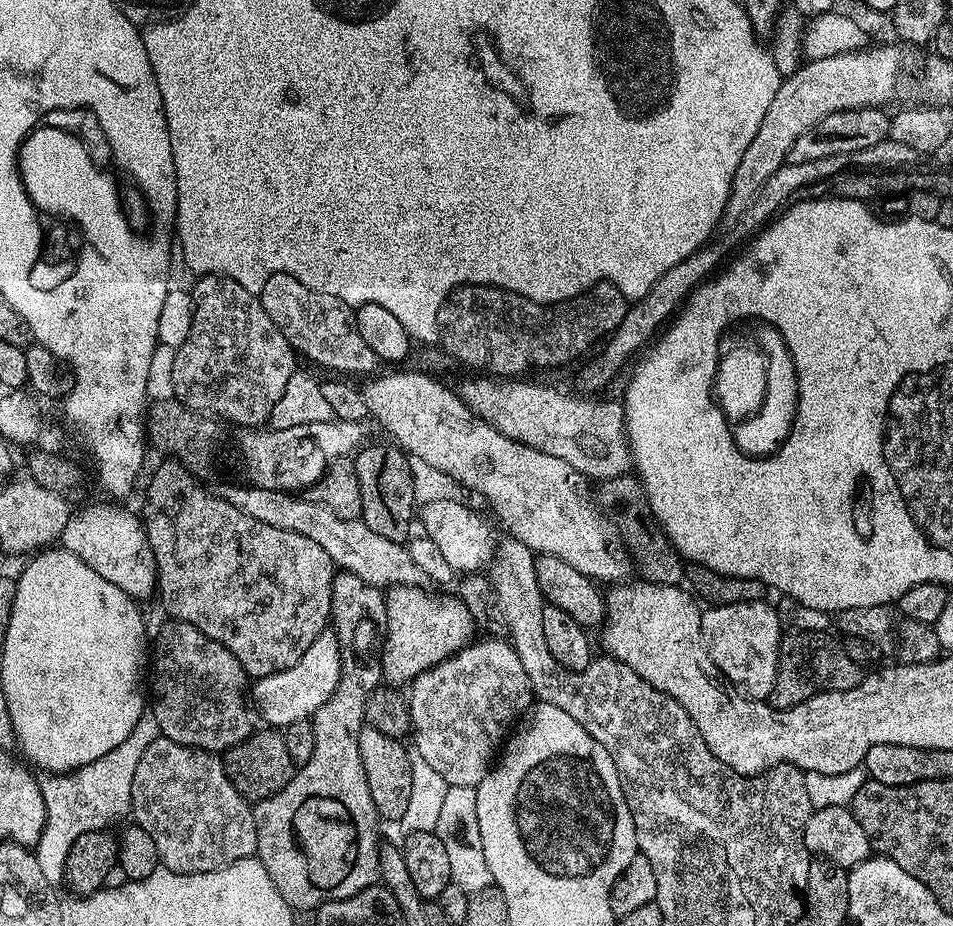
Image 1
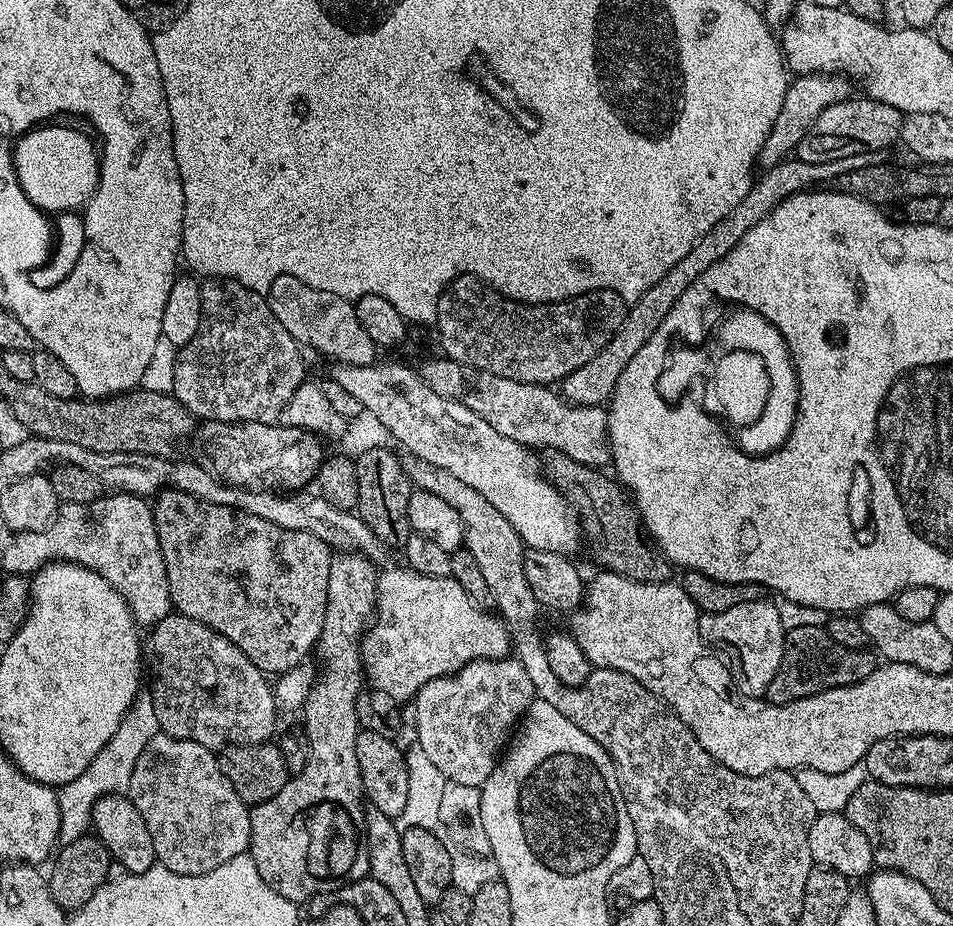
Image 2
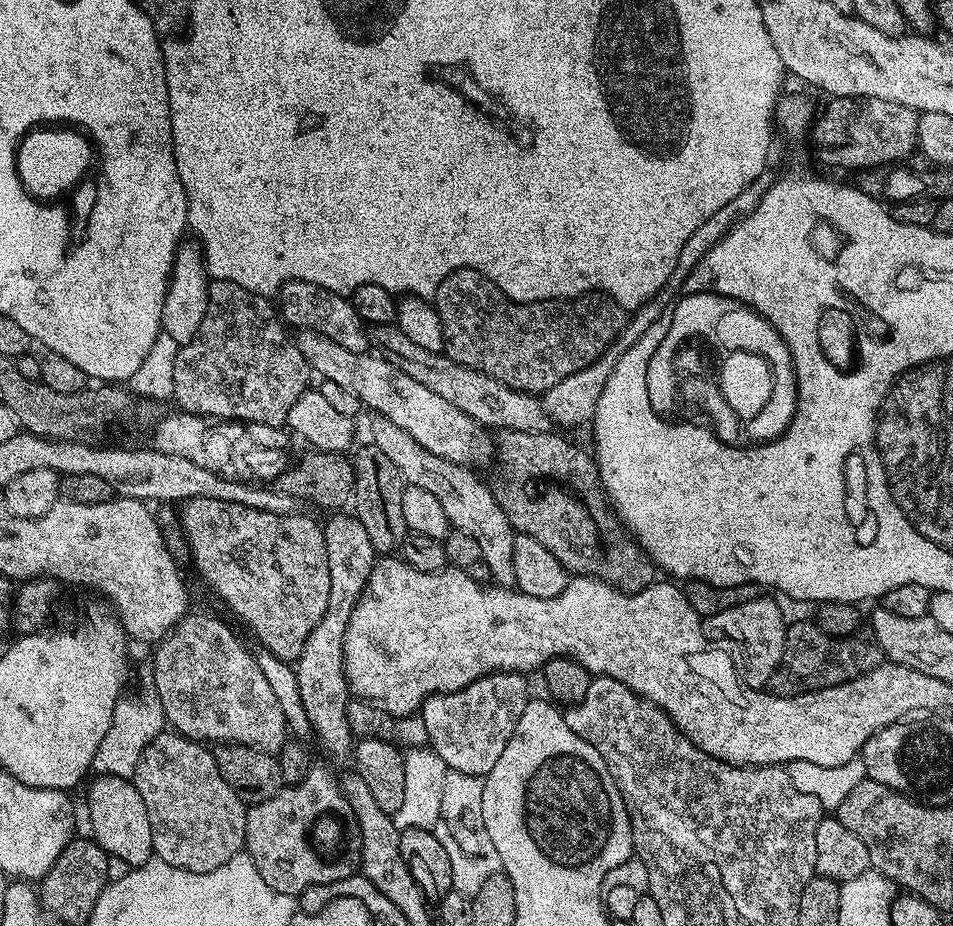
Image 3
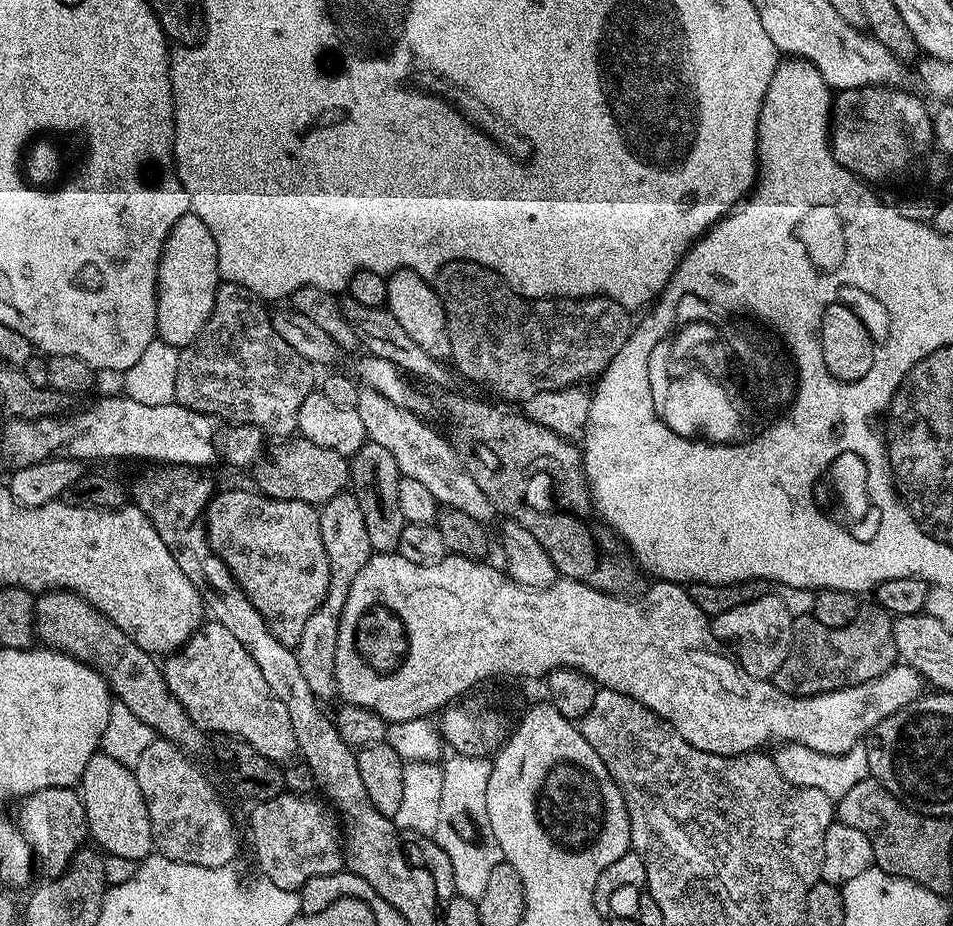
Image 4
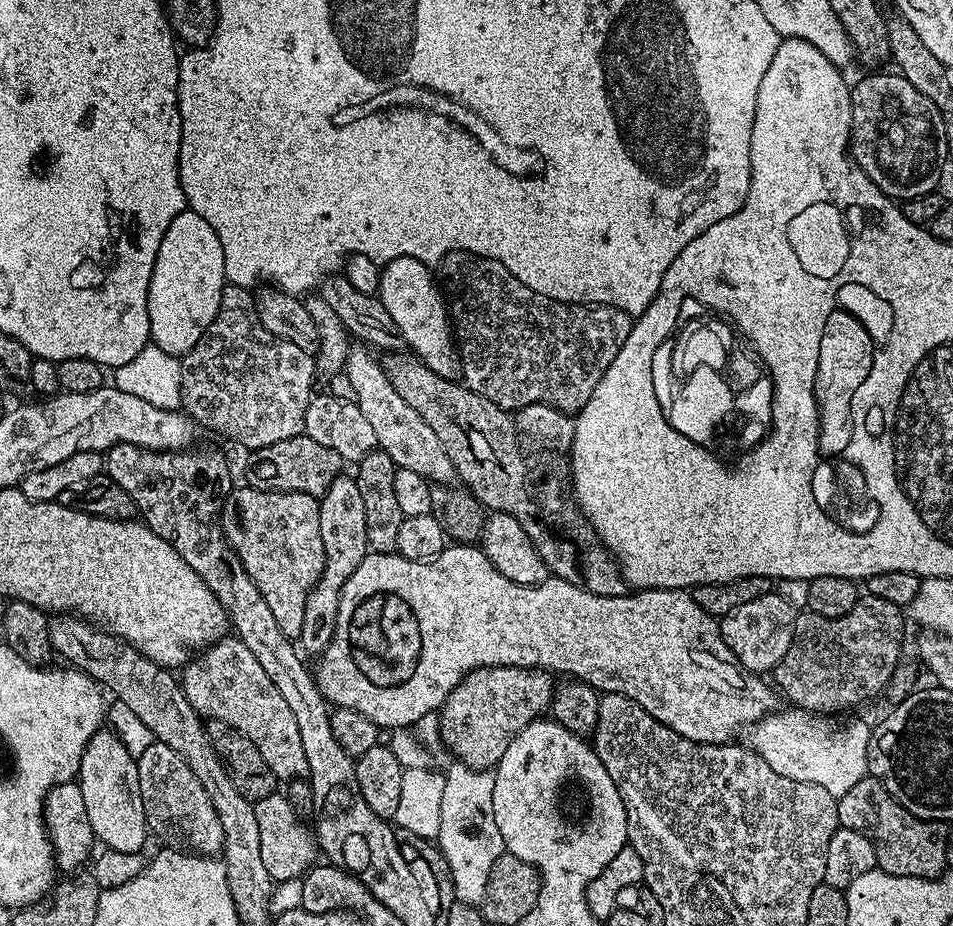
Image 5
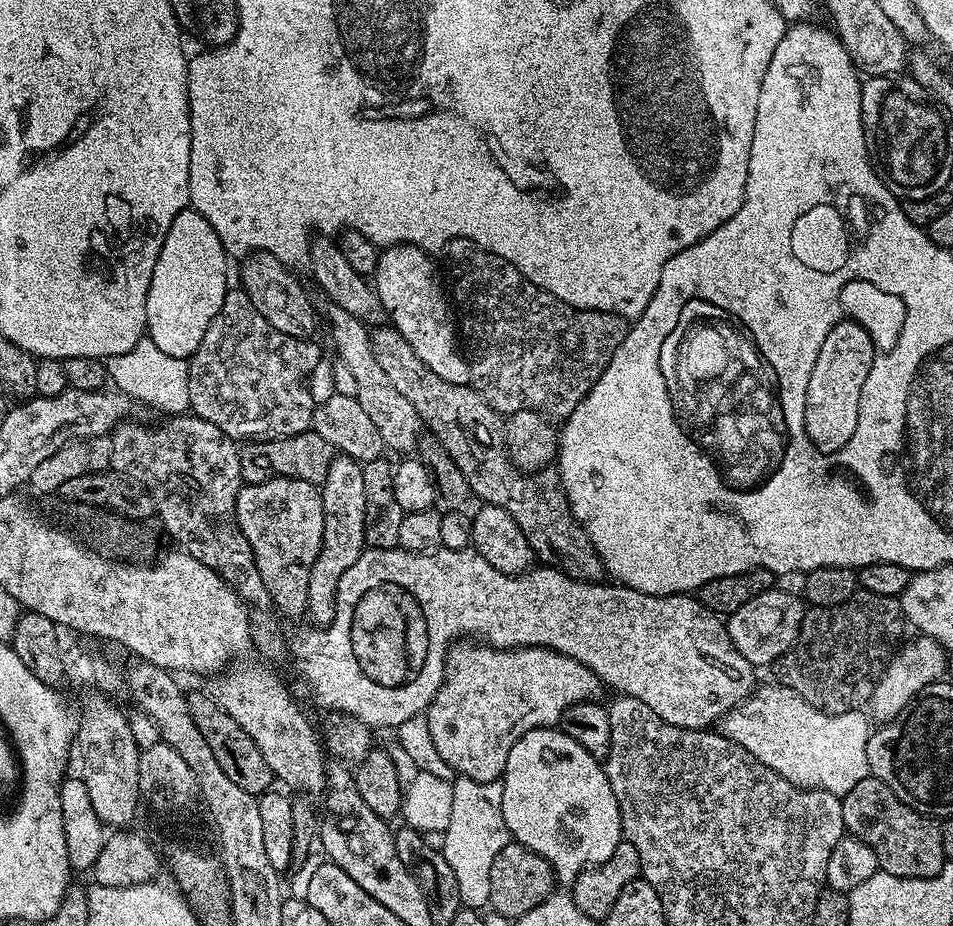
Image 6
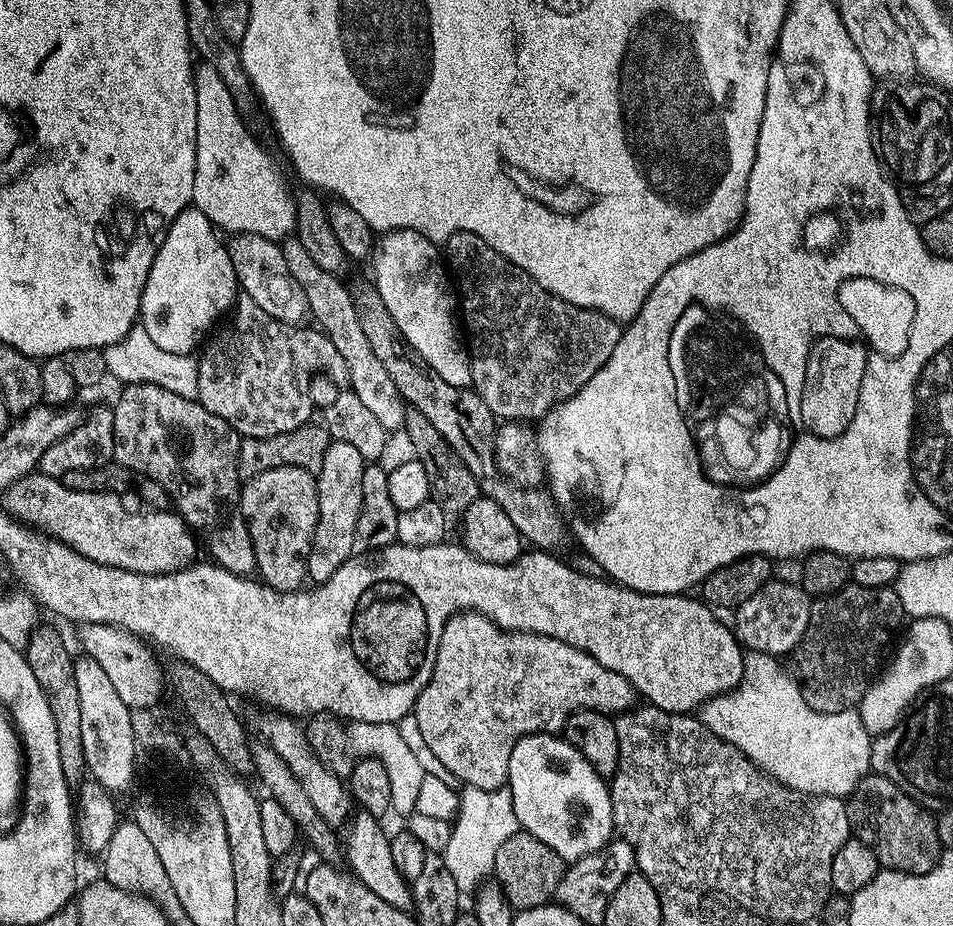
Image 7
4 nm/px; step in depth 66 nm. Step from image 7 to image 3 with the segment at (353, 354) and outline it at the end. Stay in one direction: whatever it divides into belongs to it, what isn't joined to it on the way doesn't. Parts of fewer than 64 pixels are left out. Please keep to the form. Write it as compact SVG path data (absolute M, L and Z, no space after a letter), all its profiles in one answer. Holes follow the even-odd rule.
M383 418L373 419L371 443L394 466L398 466L398 474L402 474L405 484L422 486L422 490L434 494L438 502L442 502L442 510L446 510L446 518L449 525L455 531L470 534L474 542L482 550L482 558L488 567L488 575L497 585L515 585L514 578L514 542L517 533L512 523L506 518L502 506L496 501L496 493L479 480L475 471L469 470L463 464L455 464L446 458L440 458L438 454L432 454L426 450L426 446L418 446L402 426L394 426L394 422Z

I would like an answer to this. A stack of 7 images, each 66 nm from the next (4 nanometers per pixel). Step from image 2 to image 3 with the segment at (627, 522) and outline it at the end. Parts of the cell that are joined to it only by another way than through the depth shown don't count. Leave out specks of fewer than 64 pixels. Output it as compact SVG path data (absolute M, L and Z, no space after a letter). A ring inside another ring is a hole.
M514 430L513 432L501 431L495 437L494 448L498 453L498 464L500 460L500 473L496 476L496 484L494 483L494 491L496 493L496 501L502 506L502 510L506 514L506 518L512 523L513 529L517 533L534 538L538 542L542 542L542 546L546 546L546 550L550 550L550 554L554 554L554 558L558 558L558 562L562 562L562 566L570 574L591 574L596 580L601 580L607 584L613 584L619 592L641 592L649 588L651 584L657 583L658 569L656 562L648 557L648 553L644 551L644 547L636 541L636 537L632 535L624 526L624 521L616 515L613 505L610 503L608 495L604 493L604 488L600 484L600 471L596 465L595 455L591 451L588 452L584 448L579 448L576 444L571 444L564 435L556 430L545 430L542 432L523 432L522 430Z

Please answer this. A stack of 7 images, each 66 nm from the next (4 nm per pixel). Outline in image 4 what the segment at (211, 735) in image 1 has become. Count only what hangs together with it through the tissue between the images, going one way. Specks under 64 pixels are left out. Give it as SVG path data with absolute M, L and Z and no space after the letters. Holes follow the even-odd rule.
M213 620L207 621L196 629L195 634L178 652L171 653L165 660L167 661L163 661L162 667L171 693L178 698L191 720L205 733L238 736L275 764L289 763L297 755L297 739L294 738L294 728L286 706L267 685L262 670L250 652L226 626Z

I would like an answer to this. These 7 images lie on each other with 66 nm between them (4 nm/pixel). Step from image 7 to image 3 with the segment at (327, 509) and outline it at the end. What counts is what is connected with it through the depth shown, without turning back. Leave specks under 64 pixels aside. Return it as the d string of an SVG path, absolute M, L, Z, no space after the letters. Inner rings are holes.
M344 514L333 515L336 517L323 525L326 558L330 562L330 602L326 602L322 622L310 630L310 638L306 638L306 646L302 646L302 654L294 661L306 716L310 718L313 733L317 737L320 735L321 742L328 747L332 756L344 756L347 752L349 755L354 748L354 737L348 721L350 693L344 673L344 639L346 626L350 626L350 614L354 614L354 606L364 592L372 567L378 559L376 547L370 542L370 534L366 534L366 526L362 526L355 515L340 515Z

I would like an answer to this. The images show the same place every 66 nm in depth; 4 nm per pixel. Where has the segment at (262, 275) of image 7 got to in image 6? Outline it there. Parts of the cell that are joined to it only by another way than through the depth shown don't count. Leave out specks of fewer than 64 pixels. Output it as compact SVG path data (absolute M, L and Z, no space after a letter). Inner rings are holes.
M256 250L243 261L244 269L240 272L239 283L244 293L254 302L258 314L274 326L282 334L290 334L299 340L311 337L318 324L318 308L310 297L304 293L304 288L291 276L289 267L272 256L271 251Z

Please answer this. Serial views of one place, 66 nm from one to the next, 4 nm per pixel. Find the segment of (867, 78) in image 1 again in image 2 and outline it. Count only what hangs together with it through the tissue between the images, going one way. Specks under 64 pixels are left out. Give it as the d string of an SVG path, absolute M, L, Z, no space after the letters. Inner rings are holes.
M815 72L809 76L796 76L795 79L785 87L784 97L782 98L782 110L776 112L776 121L766 134L766 142L762 146L758 157L758 164L761 169L772 168L780 164L783 160L789 159L796 151L796 145L804 137L804 131L822 114L826 106L834 102L842 102L849 99L849 81L840 74L821 74Z

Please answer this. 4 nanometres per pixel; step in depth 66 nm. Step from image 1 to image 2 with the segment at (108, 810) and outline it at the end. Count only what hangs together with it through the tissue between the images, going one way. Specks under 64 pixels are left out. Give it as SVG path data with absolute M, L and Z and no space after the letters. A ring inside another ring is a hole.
M144 690L136 695L130 710L122 718L118 730L114 730L114 738L98 750L94 762L78 778L68 784L59 785L56 797L60 807L60 838L61 845L74 842L74 838L85 835L92 828L92 811L103 796L114 796L123 793L130 782L130 774L134 774L134 766L142 750L161 732L157 711L154 710L151 691Z

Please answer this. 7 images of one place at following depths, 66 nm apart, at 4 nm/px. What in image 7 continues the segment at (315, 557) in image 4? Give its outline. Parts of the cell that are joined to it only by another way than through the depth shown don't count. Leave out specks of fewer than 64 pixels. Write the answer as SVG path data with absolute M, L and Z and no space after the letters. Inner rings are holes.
M274 466L274 470L262 470L262 474L254 474L254 478L243 481L240 489L240 513L244 516L252 539L259 579L267 587L279 592L303 589L308 580L310 546L318 526L318 486L315 475L298 466Z

